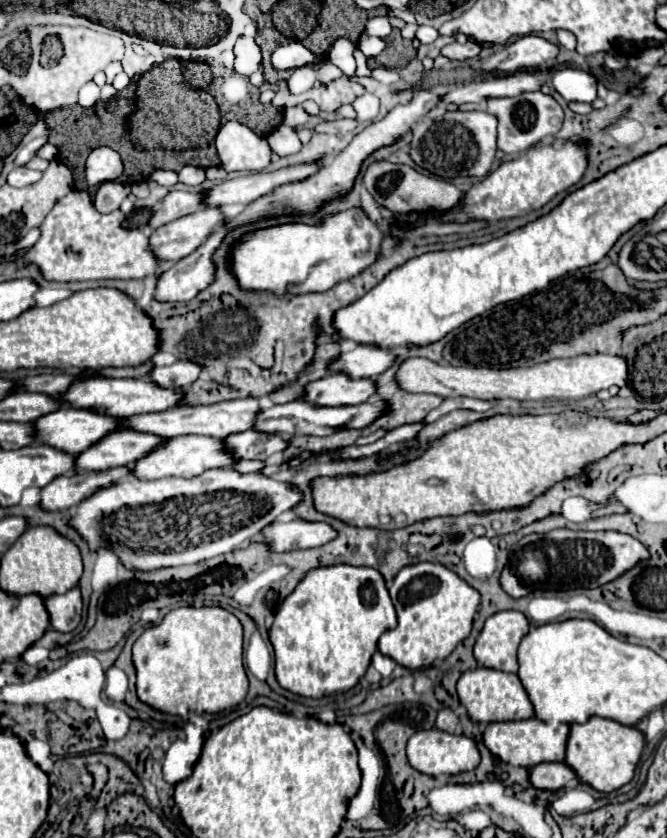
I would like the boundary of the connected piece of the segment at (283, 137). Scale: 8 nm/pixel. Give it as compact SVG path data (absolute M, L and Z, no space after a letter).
M280 125L276 127L270 135L268 135L268 143L270 143L270 149L284 157L284 155L292 155L292 153L298 153L302 149L302 143L298 139L298 133L294 127L288 127L288 125Z

